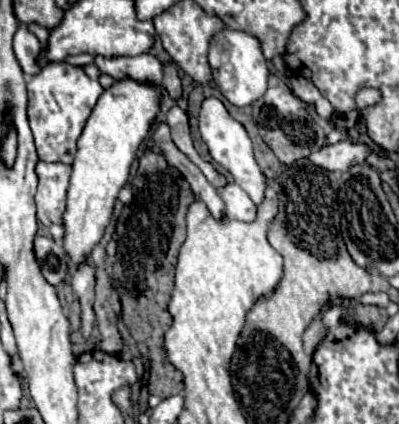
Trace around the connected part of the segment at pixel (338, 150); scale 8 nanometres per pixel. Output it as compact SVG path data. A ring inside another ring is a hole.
M340 141L336 145L326 145L320 151L310 155L310 161L328 171L346 171L354 165L366 163L370 155L370 147L366 143Z

